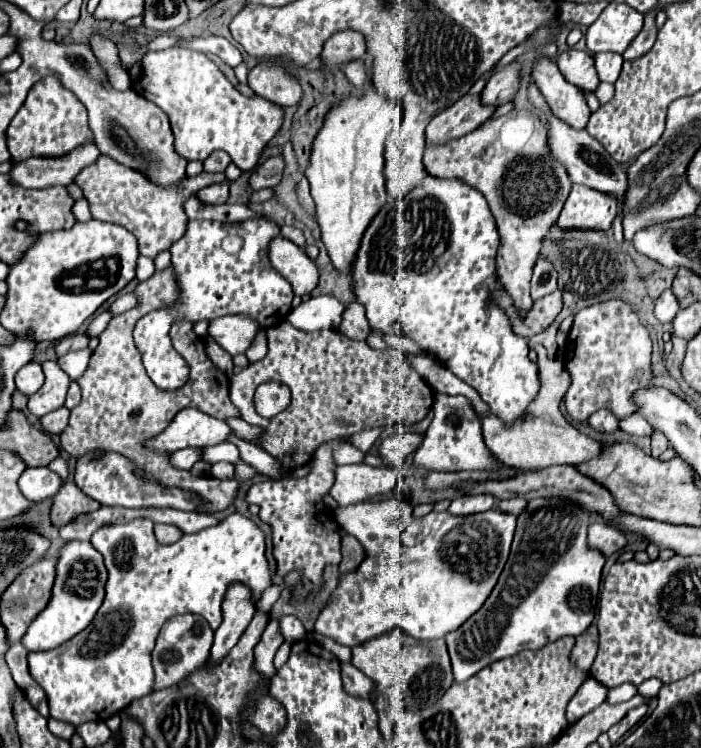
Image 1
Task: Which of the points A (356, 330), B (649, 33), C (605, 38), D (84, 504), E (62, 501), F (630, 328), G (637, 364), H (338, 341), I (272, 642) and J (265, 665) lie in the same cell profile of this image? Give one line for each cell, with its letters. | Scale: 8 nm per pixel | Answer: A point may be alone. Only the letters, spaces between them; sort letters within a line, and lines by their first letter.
A
B
C
D E
F G
H
I J

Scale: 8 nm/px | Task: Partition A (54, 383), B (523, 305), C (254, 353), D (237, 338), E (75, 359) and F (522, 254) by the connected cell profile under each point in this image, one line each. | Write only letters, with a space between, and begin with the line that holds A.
A
B F
C
D
E

